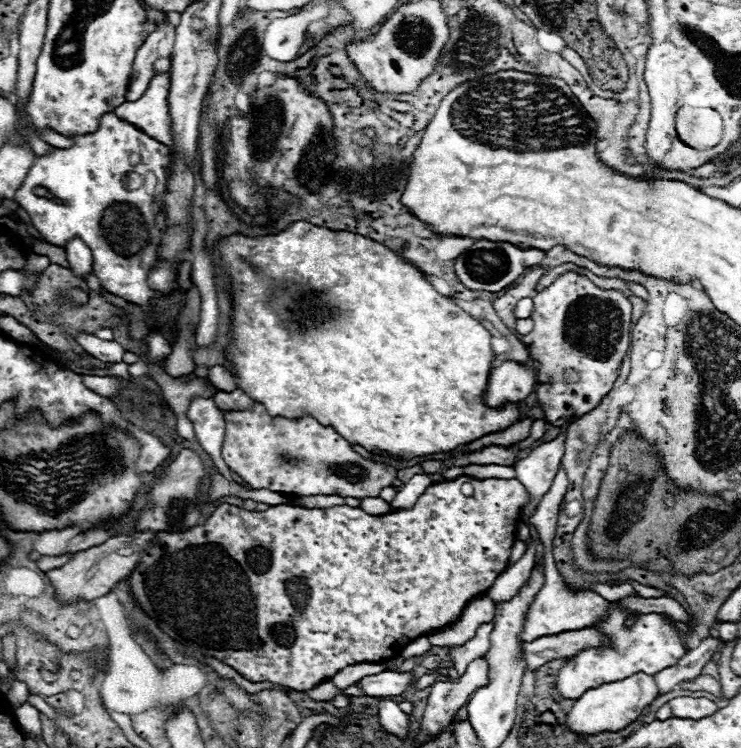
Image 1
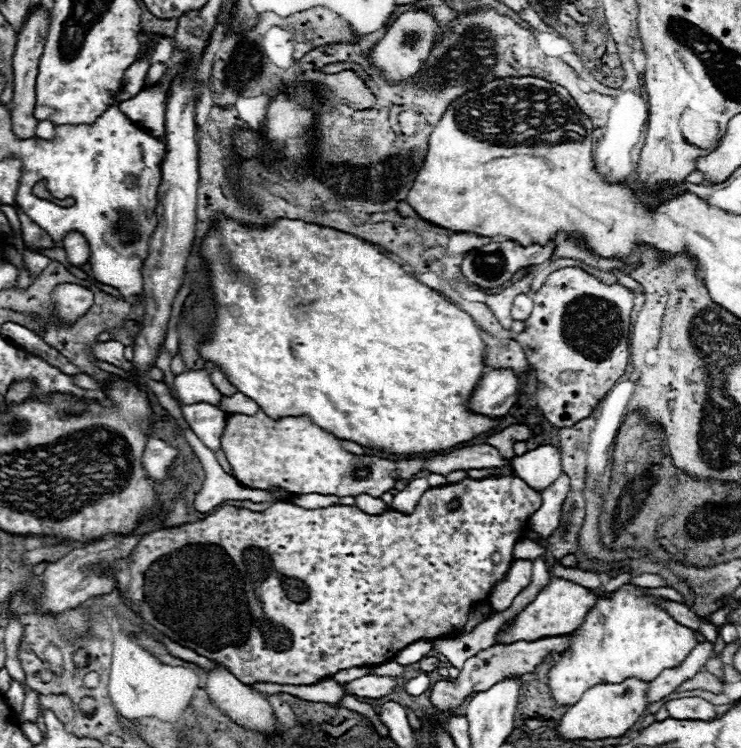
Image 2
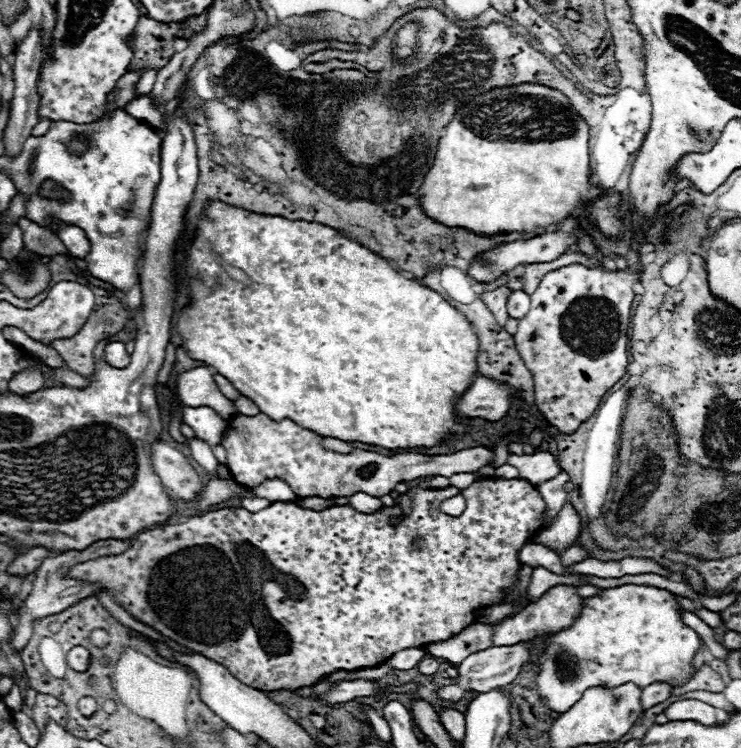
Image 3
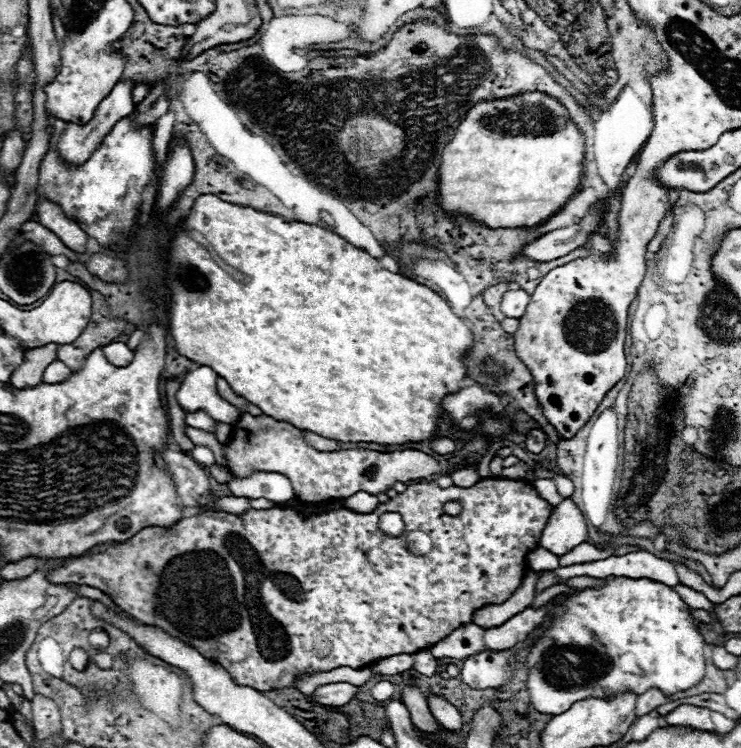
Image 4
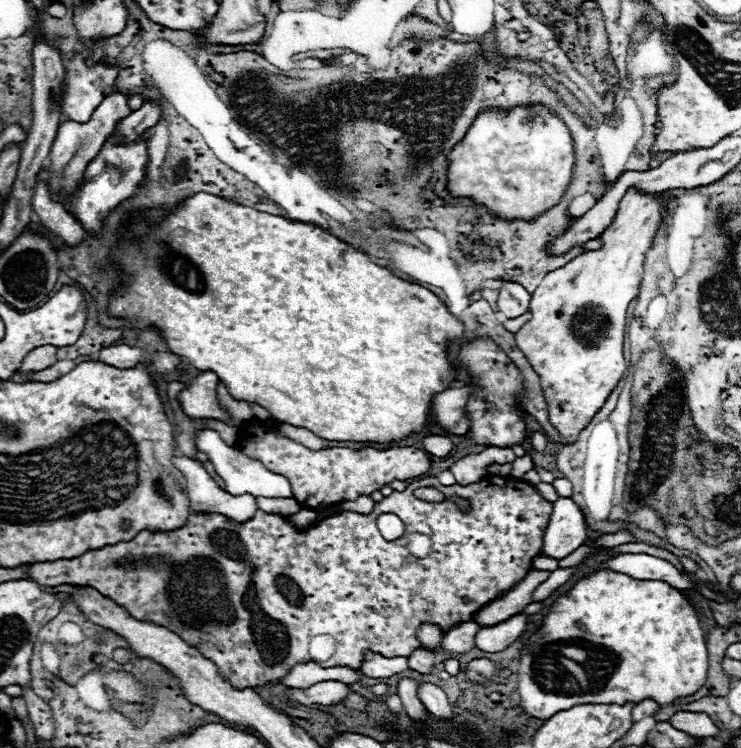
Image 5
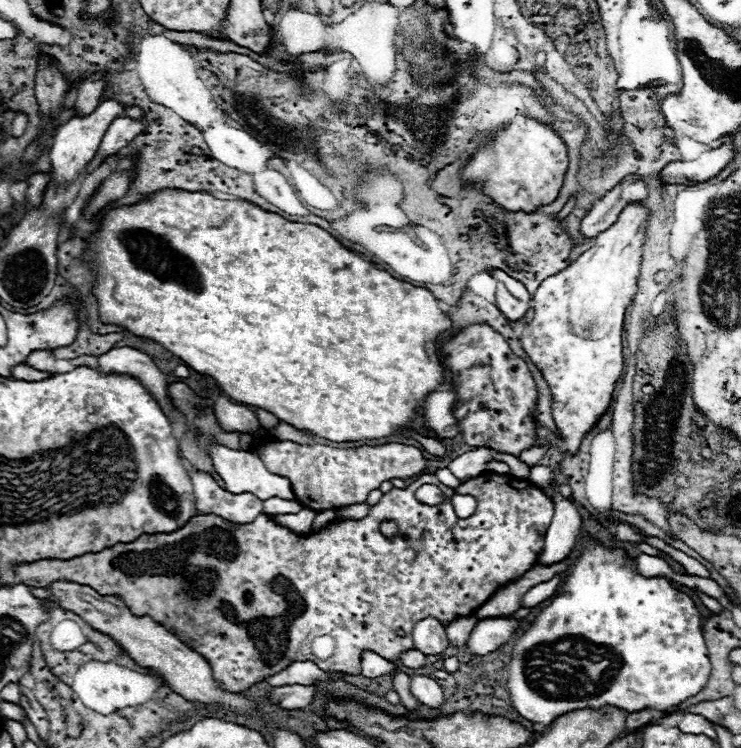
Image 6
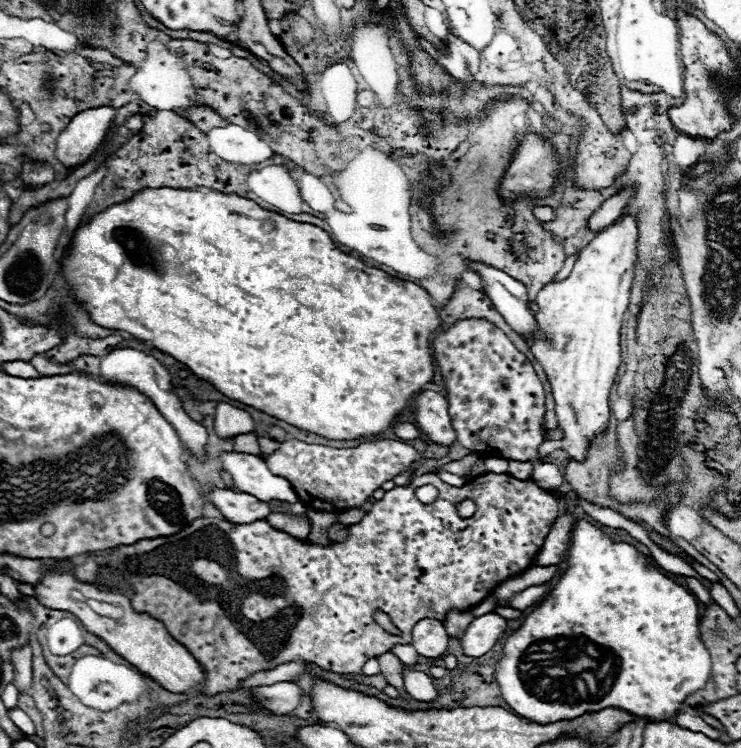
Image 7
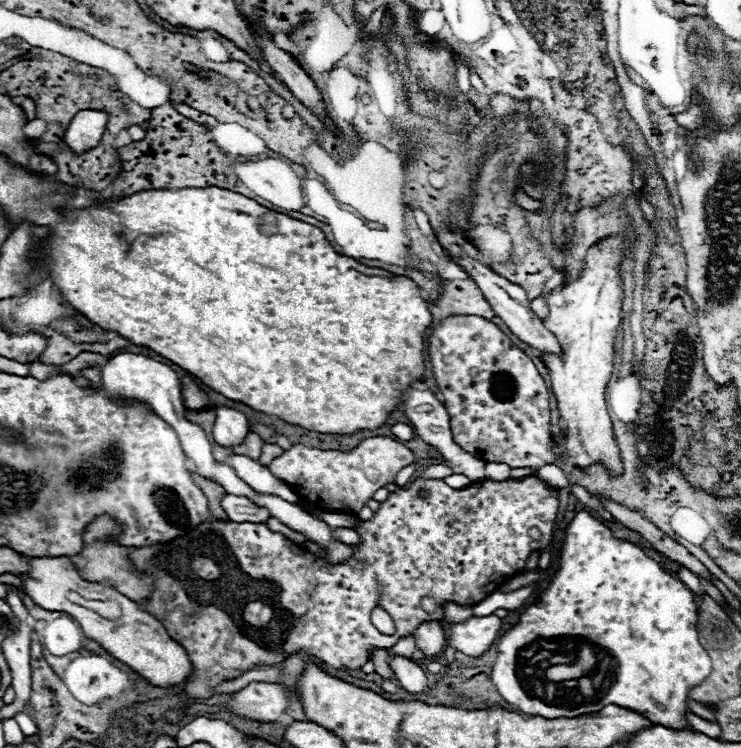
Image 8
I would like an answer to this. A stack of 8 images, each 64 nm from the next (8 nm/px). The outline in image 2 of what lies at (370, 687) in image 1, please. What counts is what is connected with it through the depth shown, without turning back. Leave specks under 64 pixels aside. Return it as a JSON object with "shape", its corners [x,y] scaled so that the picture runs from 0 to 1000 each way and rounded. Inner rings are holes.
{"shape":[[[489,904],[483,909],[475,909],[464,914],[470,930],[486,930],[486,933],[513,933],[532,922],[534,912],[529,904]]]}

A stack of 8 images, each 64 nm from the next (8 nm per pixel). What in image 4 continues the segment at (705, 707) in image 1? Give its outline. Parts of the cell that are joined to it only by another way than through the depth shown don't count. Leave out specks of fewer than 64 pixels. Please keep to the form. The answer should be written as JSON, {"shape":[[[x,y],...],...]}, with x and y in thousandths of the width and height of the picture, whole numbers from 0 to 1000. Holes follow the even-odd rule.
{"shape":[[[915,944],[910,952],[899,957],[904,971],[923,971],[923,973],[937,973],[947,979],[964,979],[964,968],[958,960],[958,949],[939,947],[939,944]]]}

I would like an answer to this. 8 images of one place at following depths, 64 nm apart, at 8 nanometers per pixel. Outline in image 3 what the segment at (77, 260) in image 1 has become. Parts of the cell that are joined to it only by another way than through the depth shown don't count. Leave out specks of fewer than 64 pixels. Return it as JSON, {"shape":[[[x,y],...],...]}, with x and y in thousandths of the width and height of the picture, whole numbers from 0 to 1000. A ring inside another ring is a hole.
{"shape":[[[81,302],[76,313],[97,342],[113,345],[121,337],[121,324],[119,324],[111,305],[105,305],[105,302]]]}

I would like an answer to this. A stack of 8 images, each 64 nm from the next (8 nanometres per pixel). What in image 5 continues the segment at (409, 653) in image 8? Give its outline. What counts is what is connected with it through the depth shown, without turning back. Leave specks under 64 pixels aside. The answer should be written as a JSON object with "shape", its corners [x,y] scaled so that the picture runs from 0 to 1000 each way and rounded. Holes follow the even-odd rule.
{"shape":[[[564,866],[551,877],[551,893],[556,893],[556,896],[578,901],[583,896],[583,890],[586,890],[586,872]]]}

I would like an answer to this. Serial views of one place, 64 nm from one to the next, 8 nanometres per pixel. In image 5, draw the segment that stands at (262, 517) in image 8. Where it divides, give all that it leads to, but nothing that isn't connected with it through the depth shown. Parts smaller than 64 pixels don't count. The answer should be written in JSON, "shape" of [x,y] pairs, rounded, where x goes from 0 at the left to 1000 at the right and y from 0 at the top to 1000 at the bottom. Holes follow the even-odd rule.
{"shape":[[[235,610],[238,626],[248,634],[254,650],[254,666],[256,676],[265,687],[270,684],[289,684],[300,687],[318,698],[332,698],[348,684],[348,671],[337,660],[313,663],[305,655],[294,652],[294,647],[286,642],[286,636],[262,615],[251,610]]]}

